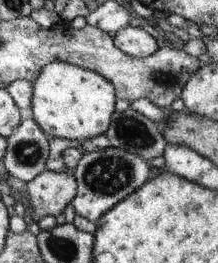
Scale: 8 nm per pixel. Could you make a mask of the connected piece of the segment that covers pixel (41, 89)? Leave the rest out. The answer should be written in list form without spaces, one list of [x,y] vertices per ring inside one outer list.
[[[53,61],[42,68],[32,82],[31,110],[34,121],[50,137],[69,138],[80,142],[102,135],[114,119],[117,93],[114,84],[95,71]]]

